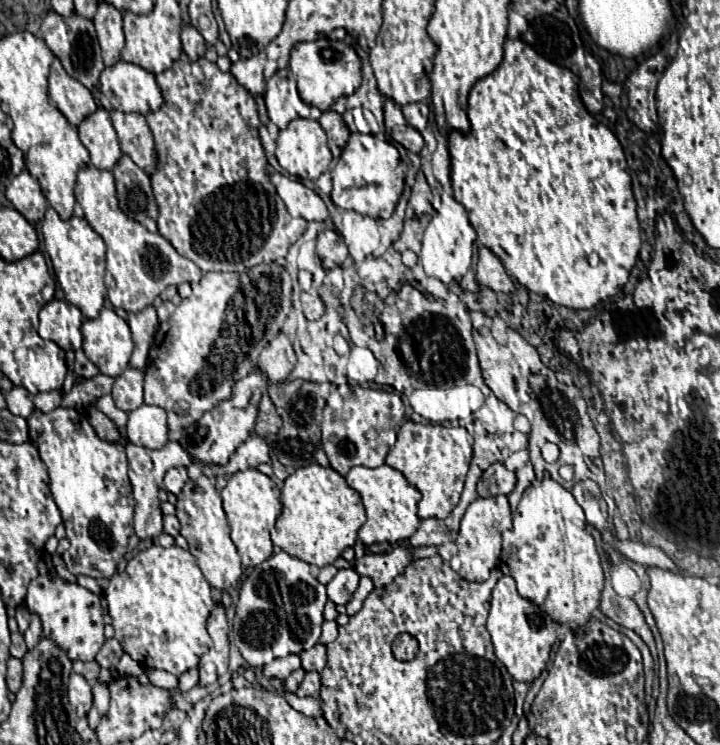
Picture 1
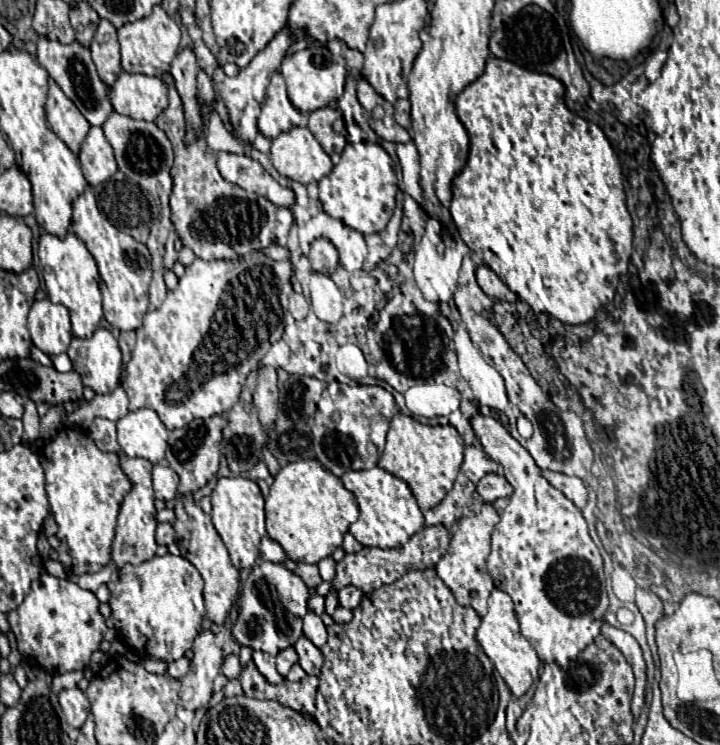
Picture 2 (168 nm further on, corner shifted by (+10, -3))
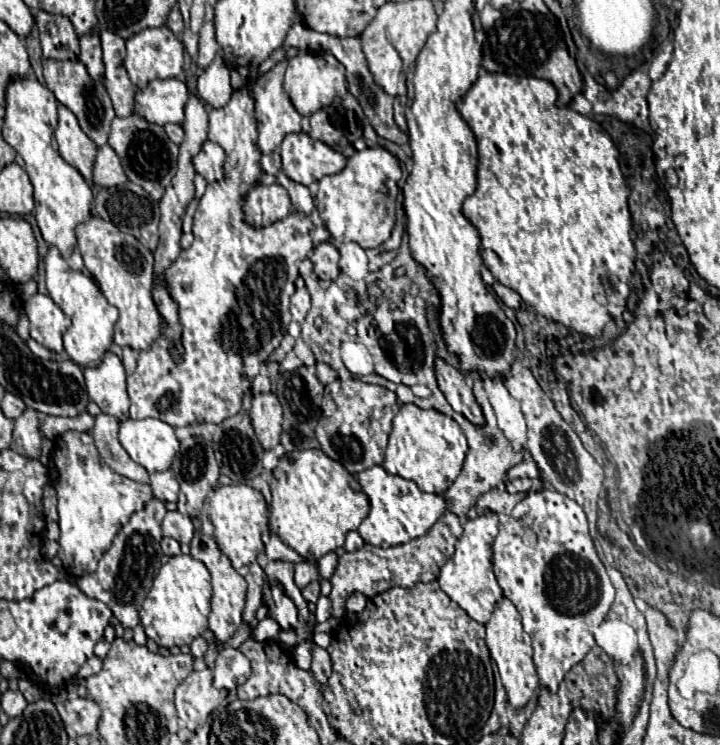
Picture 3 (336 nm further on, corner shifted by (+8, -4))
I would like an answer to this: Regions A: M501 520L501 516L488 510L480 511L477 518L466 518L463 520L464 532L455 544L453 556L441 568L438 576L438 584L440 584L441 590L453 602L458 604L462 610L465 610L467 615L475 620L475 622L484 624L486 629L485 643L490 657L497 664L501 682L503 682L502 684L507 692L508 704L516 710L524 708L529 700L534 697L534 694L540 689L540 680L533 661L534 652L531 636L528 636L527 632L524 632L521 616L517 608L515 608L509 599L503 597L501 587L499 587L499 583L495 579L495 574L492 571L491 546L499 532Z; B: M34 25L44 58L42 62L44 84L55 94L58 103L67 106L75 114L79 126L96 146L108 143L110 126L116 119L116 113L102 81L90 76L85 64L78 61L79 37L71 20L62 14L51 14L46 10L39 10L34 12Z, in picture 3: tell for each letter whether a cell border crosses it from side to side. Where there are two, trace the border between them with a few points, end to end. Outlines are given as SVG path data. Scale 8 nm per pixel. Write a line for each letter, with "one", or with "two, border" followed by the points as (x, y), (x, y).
A: two, border (503, 597), (495, 605), (484, 625)
B: two, border (44, 58), (61, 59), (77, 60)

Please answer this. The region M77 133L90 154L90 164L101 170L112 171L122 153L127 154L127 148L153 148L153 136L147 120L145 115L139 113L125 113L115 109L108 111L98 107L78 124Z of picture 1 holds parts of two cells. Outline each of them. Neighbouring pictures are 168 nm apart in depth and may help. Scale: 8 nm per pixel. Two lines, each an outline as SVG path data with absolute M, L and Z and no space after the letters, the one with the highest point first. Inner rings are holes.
M98 107L78 124L77 133L90 154L90 164L101 170L112 171L121 159L122 151L111 123L110 111Z
M114 109L110 110L110 118L122 153L127 154L127 148L153 148L153 136L145 115Z

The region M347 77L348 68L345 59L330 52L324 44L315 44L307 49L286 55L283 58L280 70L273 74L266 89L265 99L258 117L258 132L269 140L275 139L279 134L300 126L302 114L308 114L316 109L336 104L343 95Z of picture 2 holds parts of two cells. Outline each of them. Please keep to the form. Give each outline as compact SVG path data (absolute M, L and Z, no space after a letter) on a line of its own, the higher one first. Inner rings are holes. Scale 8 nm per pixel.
M315 44L283 58L280 66L287 95L301 114L336 104L344 92L348 68L345 59L326 49L324 44Z
M278 71L273 74L266 89L258 117L258 132L272 140L279 134L300 126L301 122L302 114L291 104L285 81Z

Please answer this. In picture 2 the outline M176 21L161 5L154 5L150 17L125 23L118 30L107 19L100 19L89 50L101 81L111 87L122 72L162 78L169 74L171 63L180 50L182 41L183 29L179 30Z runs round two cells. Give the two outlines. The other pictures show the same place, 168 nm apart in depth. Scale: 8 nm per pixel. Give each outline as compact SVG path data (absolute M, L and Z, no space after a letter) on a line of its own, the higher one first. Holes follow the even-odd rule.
M154 5L150 17L133 23L125 23L117 30L120 43L120 63L122 72L162 77L169 74L171 63L180 50L183 29L179 30L177 19L163 10L161 5Z
M100 19L89 50L101 81L108 87L113 86L122 73L120 43L116 28L107 19Z

